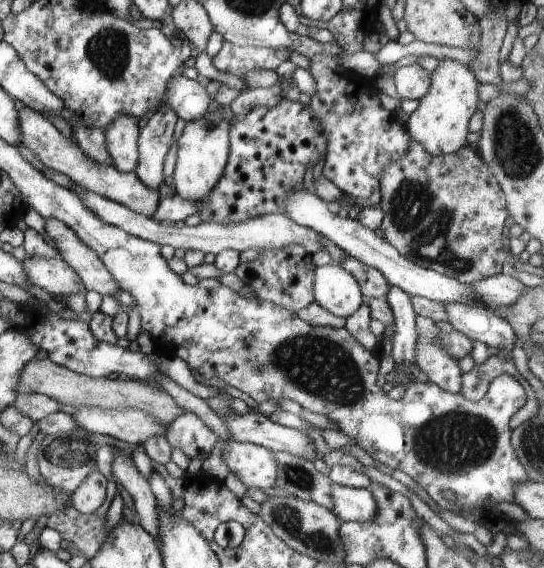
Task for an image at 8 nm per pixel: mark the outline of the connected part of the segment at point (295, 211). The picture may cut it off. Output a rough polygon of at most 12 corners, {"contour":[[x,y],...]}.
{"contour":[[304,189],[285,216],[411,297],[478,306],[473,285],[415,265]]}

